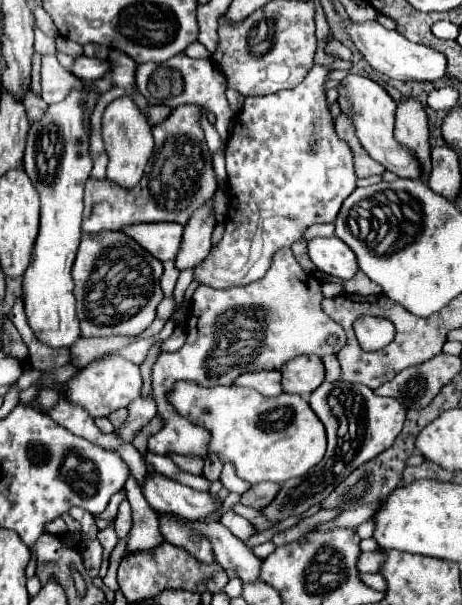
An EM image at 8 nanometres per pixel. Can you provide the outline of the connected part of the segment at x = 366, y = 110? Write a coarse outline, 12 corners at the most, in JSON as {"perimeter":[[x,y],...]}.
{"perimeter":[[349,74],[341,98],[357,138],[375,162],[421,178],[415,152],[393,138],[393,98],[377,82]]}

